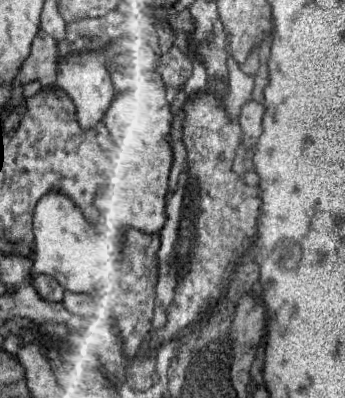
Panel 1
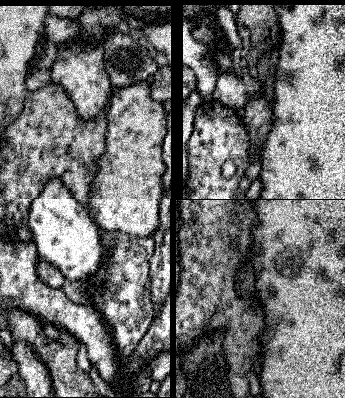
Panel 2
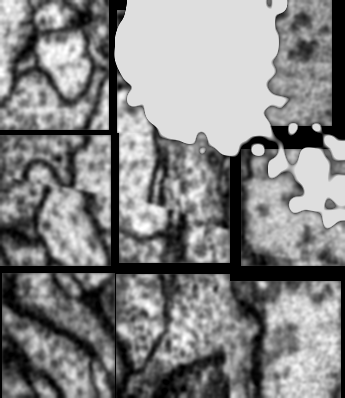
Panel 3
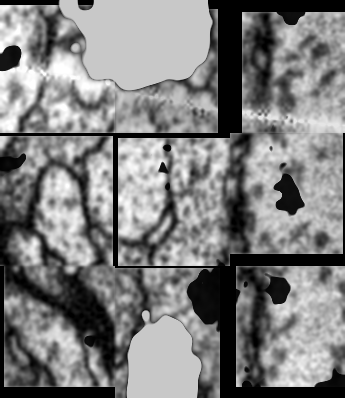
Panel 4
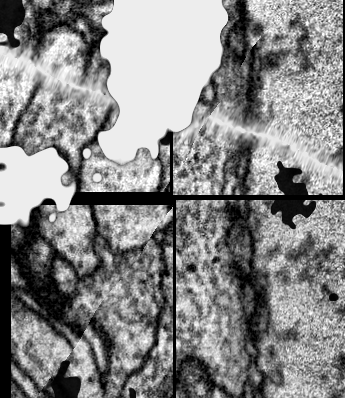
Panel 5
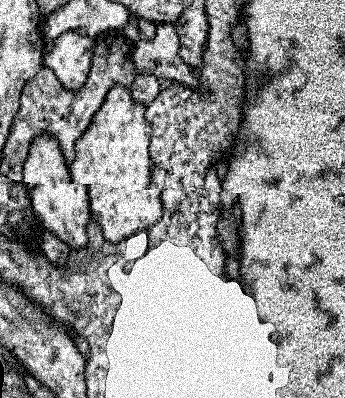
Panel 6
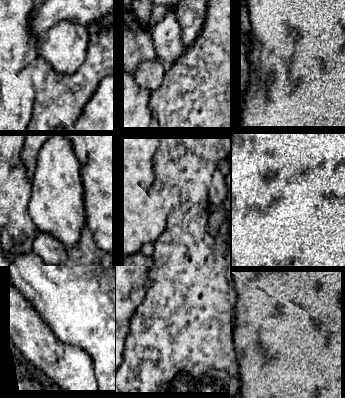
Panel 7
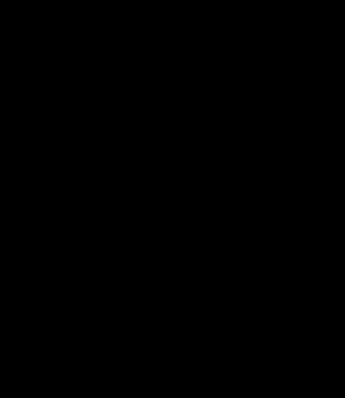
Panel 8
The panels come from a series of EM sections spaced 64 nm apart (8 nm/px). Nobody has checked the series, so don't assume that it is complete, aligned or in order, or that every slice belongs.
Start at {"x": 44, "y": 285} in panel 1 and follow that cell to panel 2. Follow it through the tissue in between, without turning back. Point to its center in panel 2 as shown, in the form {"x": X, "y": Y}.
{"x": 50, "y": 275}

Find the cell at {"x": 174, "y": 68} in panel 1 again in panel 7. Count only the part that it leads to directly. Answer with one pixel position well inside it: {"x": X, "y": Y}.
{"x": 149, "y": 75}

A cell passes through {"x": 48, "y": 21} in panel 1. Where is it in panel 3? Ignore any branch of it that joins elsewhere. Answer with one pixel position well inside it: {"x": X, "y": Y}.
{"x": 57, "y": 14}

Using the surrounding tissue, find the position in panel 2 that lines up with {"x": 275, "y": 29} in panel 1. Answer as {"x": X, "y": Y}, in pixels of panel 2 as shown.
{"x": 284, "y": 40}

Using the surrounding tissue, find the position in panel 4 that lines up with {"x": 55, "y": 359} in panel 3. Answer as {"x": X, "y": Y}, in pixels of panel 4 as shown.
{"x": 52, "y": 338}

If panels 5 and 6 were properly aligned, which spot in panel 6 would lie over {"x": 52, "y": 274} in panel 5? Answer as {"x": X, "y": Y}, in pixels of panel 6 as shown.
{"x": 48, "y": 259}

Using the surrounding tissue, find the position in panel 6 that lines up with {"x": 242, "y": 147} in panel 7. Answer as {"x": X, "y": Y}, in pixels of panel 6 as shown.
{"x": 242, "y": 154}

